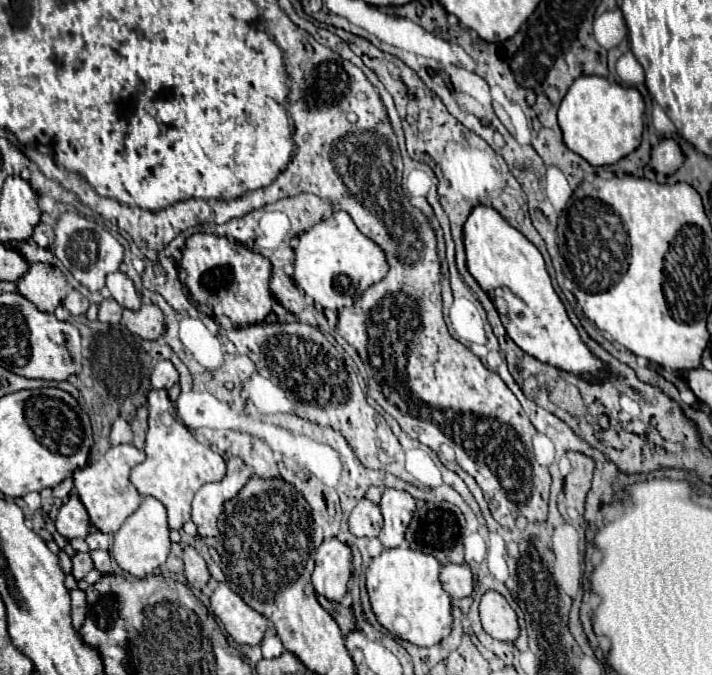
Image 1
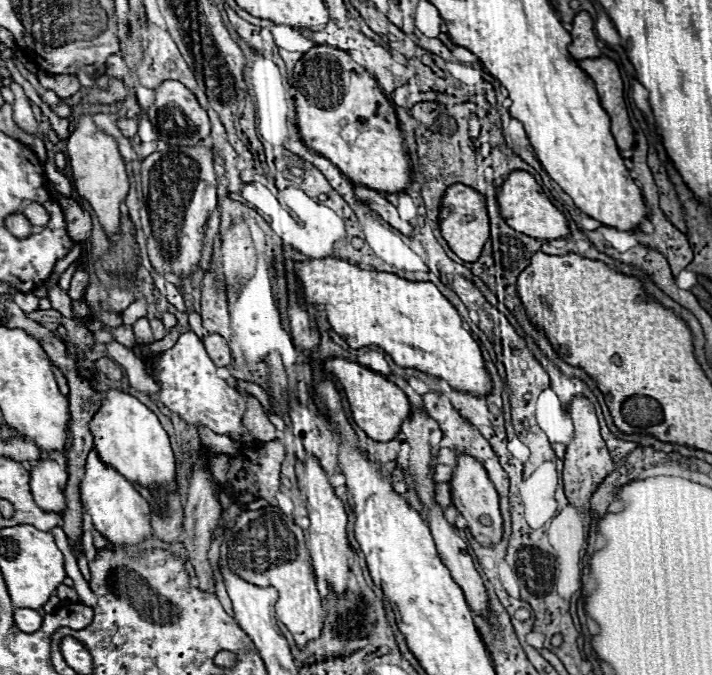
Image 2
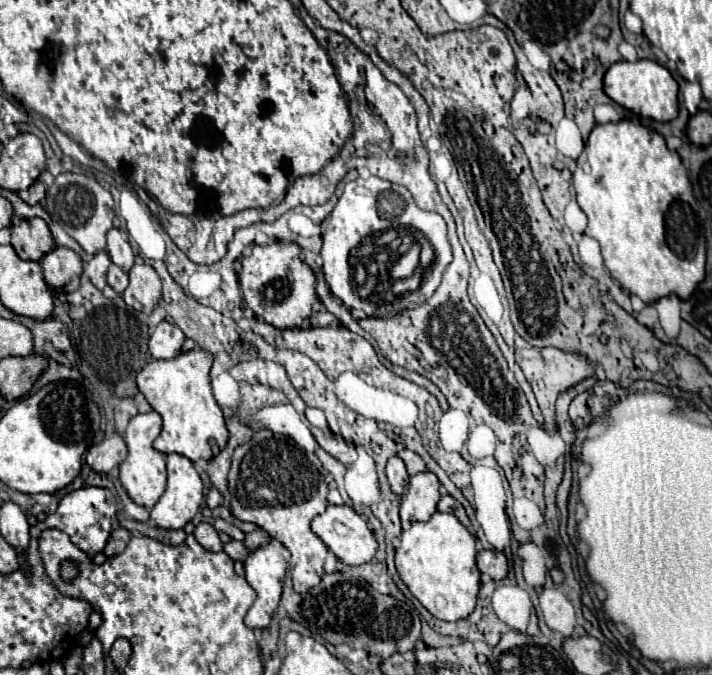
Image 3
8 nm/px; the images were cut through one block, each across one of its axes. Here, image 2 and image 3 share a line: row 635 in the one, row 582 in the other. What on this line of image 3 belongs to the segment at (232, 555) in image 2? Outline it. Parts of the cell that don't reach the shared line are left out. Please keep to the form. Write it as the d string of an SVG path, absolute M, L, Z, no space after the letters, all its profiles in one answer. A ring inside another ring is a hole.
M258 430L250 442L238 446L232 456L232 468L228 472L228 490L230 490L230 512L234 518L242 522L252 522L260 526L270 538L278 540L290 552L290 576L294 592L308 592L310 588L318 586L324 576L324 562L328 556L328 548L324 542L310 530L310 522L314 516L322 514L328 506L326 494L328 484L324 480L322 464L314 452L300 450L290 438L282 434L272 434L270 430Z

